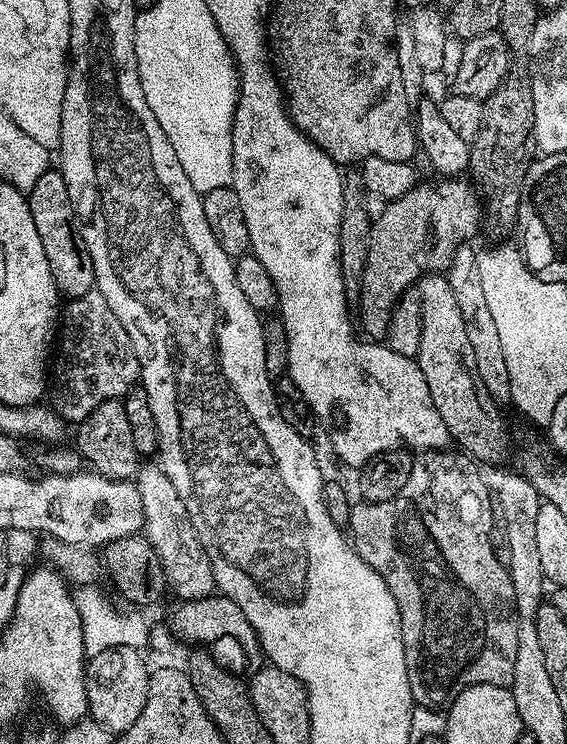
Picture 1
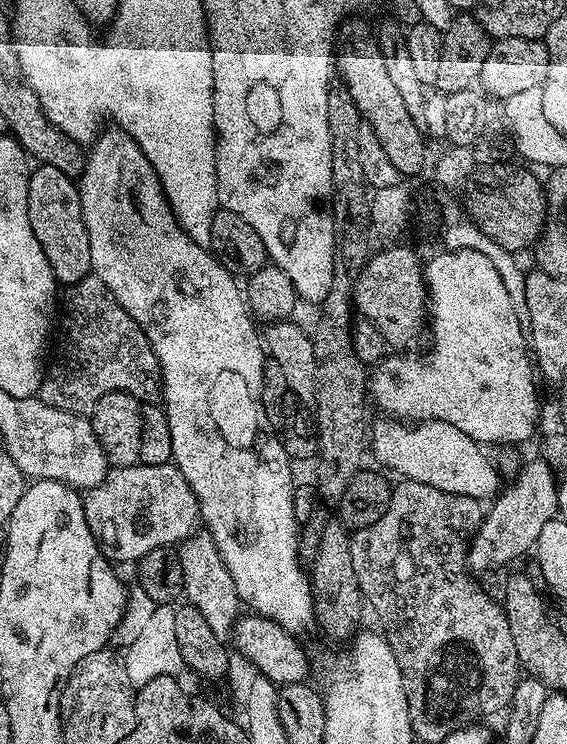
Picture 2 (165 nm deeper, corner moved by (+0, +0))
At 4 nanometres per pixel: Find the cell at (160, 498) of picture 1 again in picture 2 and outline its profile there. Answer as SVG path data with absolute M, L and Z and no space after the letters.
M207 530L197 531L180 541L178 551L182 562L183 599L206 617L210 630L214 630L220 640L227 641L242 615L242 605L234 578L230 578L230 570L226 570L226 562L222 562L218 546L214 546L214 538Z

